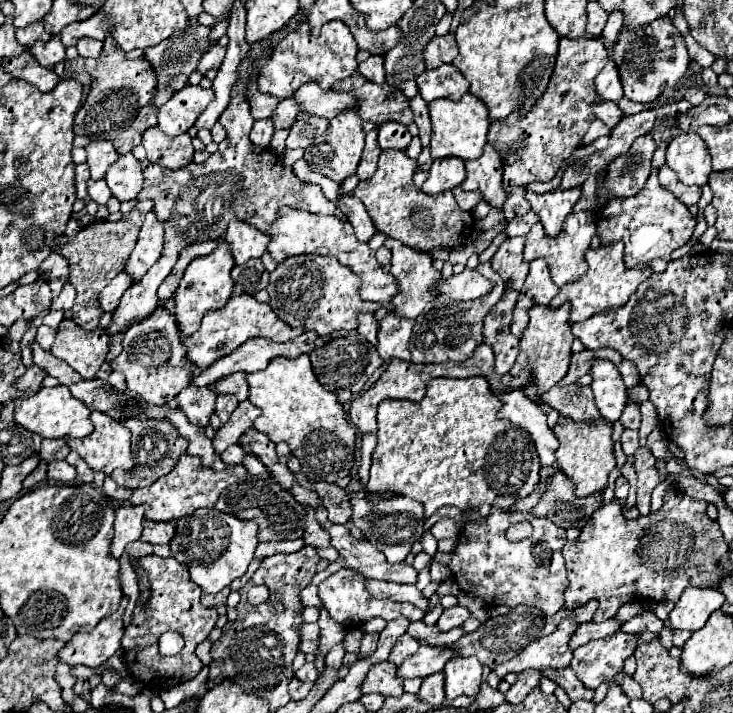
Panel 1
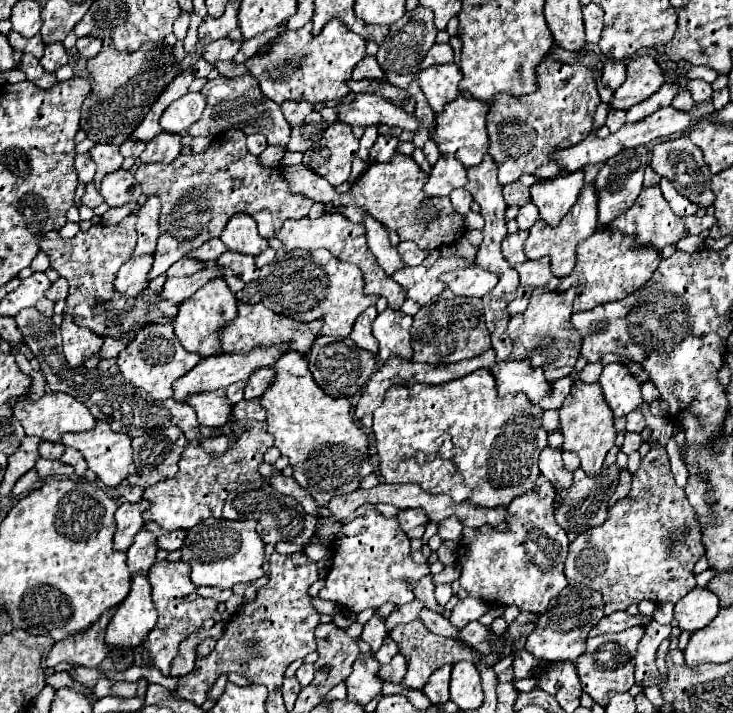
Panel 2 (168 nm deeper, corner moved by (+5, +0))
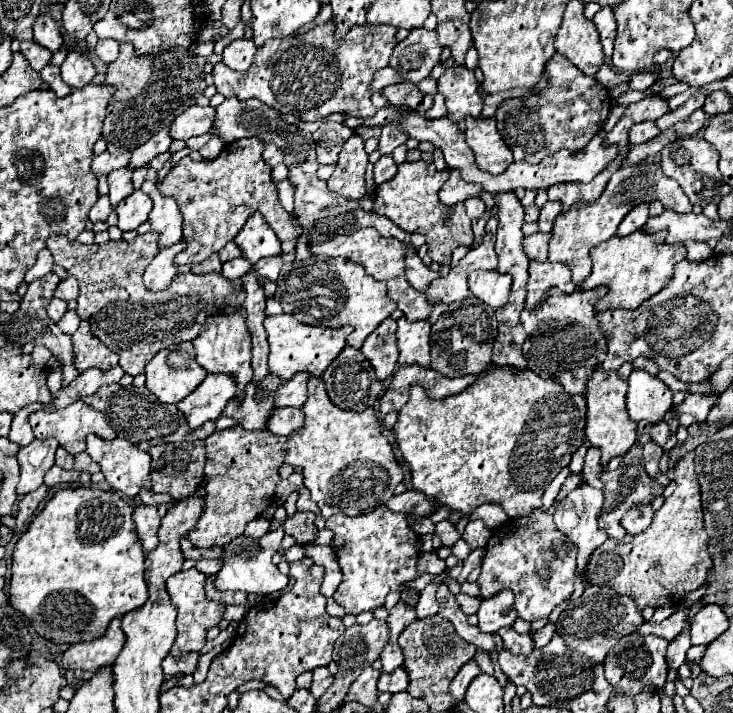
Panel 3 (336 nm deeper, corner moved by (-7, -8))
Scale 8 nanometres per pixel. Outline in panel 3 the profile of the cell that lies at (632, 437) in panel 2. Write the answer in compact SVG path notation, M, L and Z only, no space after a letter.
M654 442L644 444L644 468L646 468L650 478L654 478L662 488L666 488L670 484L670 480L662 474L660 466L658 466L662 454L664 454L664 450L658 444L654 444Z

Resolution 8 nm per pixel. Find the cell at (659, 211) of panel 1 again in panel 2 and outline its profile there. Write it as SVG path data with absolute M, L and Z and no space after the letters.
M656 184L656 186L642 188L634 206L628 212L614 218L612 224L606 226L606 230L608 232L624 232L626 236L634 236L636 244L640 244L640 246L646 246L646 248L652 248L652 250L662 250L668 244L678 244L682 238L686 238L690 234L700 234L702 230L708 230L712 224L714 224L714 216L702 216L702 218L696 216L696 214L694 216L682 216L682 218L676 216L668 208L666 200L660 192L660 186Z

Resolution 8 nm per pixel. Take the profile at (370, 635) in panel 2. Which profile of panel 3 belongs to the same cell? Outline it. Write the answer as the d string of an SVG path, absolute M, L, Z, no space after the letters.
M400 600L392 610L390 610L390 616L388 616L388 624L390 624L390 642L396 642L400 632L416 620L416 608L414 606L408 606L404 600Z

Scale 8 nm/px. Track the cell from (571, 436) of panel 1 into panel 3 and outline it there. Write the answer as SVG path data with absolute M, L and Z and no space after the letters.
M602 366L594 368L592 378L586 386L588 418L586 418L586 440L598 446L602 452L602 464L606 466L612 456L622 456L636 442L636 422L626 412L628 380L620 378L618 372L604 372Z

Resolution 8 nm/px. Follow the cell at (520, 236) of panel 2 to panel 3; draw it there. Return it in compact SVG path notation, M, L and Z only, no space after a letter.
M536 232L532 236L524 238L524 252L528 254L528 258L532 260L548 260L548 240L550 234L544 232Z

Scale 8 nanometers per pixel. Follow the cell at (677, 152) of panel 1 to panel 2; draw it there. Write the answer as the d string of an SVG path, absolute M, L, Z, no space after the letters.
M680 136L680 138L670 138L670 140L664 140L660 144L654 146L654 152L652 152L652 162L650 166L660 174L660 176L666 176L674 188L686 196L688 200L696 202L698 206L706 208L714 202L714 194L710 190L710 168L706 166L704 158L702 158L702 152L692 144L692 140L688 136Z

